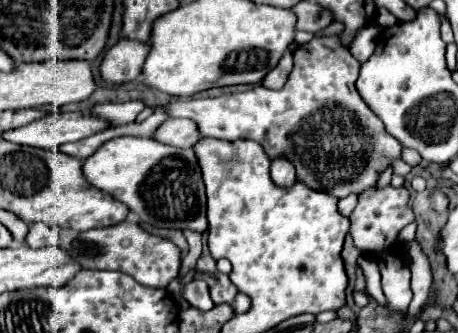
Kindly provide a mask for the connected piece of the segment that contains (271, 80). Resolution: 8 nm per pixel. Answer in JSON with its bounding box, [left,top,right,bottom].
[262,53,292,89]

